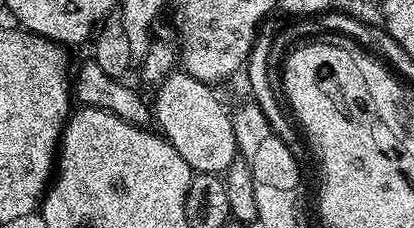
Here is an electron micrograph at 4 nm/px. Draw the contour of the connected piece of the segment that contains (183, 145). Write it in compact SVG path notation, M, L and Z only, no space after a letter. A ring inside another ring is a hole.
M174 72L169 74L156 87L157 103L154 101L151 106L152 113L155 115L155 122L158 122L160 133L187 160L187 164L193 171L199 174L219 174L224 175L229 166L238 161L239 151L235 140L235 121L234 115L229 115L229 110L217 99L217 94L212 85L207 82L195 80L195 76L184 72Z

